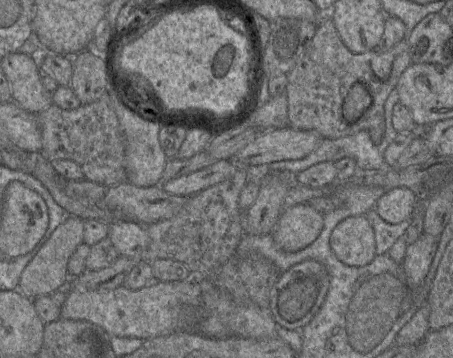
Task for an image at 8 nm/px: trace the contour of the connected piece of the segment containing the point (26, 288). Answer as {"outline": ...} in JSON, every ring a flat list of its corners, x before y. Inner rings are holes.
{"outline":[[67,215,24,268,18,290,28,298,35,299,63,289,70,280,67,272,68,261,77,246,83,243,83,234,84,220,77,216]]}

